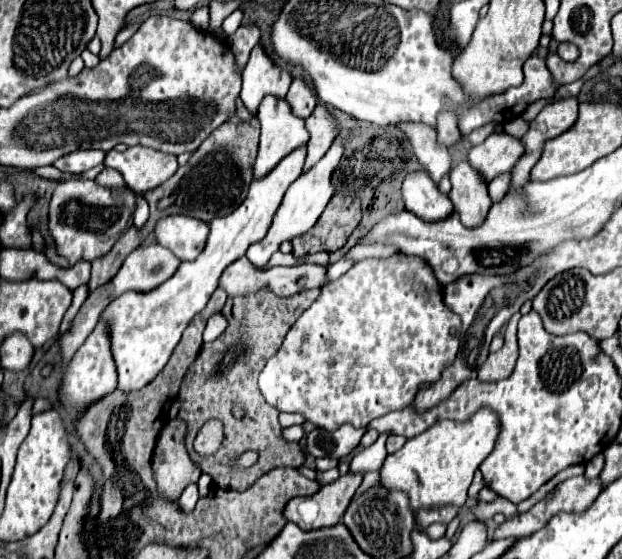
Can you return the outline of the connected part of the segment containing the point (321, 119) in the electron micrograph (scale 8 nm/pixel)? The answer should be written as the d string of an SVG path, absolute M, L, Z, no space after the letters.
M316 105L314 113L306 119L306 131L310 133L310 141L308 141L308 153L302 171L308 171L330 149L334 137L338 135L338 123L326 113L322 105Z

